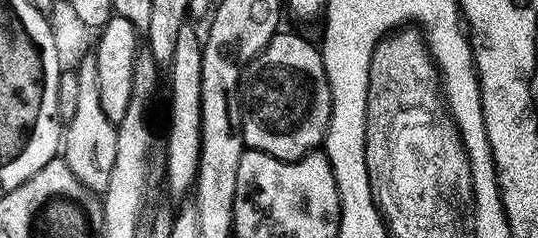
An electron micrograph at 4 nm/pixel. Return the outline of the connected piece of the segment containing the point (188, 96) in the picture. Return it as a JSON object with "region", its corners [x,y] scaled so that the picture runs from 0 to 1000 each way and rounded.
{"region":[[[342,105],[331,143],[329,197],[322,218],[322,248],[314,277],[318,307],[318,521],[310,534],[310,718],[307,714],[307,786],[318,798],[318,819],[333,836],[340,815],[357,798],[362,727],[370,710],[370,643],[374,634],[374,256],[377,202],[374,147]]]}

